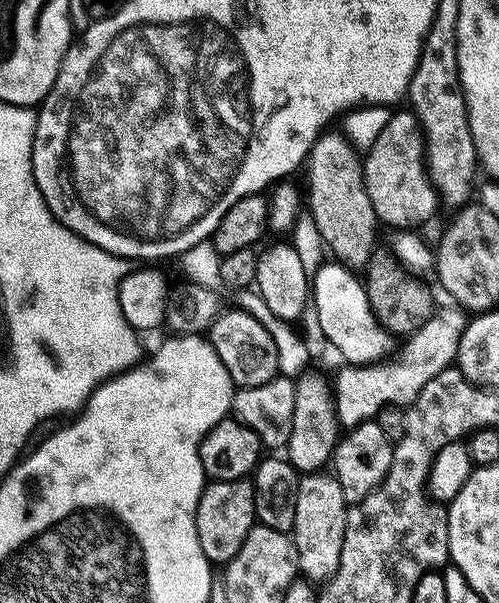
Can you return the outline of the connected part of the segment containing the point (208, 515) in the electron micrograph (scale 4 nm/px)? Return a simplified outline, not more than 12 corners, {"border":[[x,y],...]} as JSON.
{"border":[[250,478],[207,481],[196,536],[212,564],[231,562],[255,526]]}

